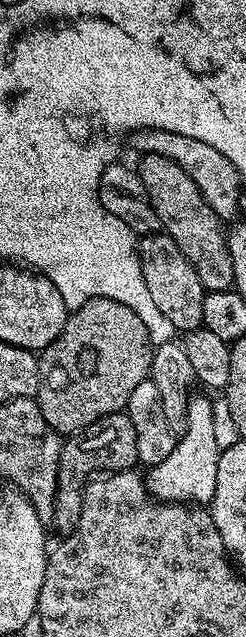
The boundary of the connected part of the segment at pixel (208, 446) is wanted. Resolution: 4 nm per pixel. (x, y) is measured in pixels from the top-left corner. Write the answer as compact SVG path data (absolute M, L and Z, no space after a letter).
M195 397L187 405L187 426L178 434L173 451L161 463L146 470L147 492L159 503L210 503L217 487L217 463L221 450L213 435L212 398Z

